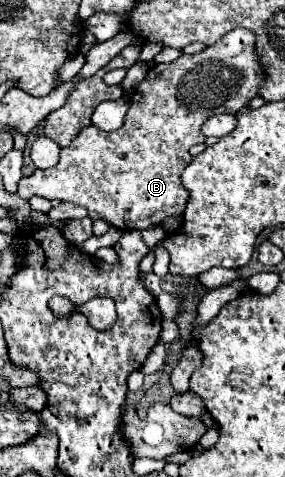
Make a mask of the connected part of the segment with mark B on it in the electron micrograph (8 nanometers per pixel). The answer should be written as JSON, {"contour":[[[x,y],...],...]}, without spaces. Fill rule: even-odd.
{"contour":[[[241,28],[231,30],[219,42],[193,56],[179,56],[171,64],[155,64],[145,80],[131,94],[131,108],[119,130],[103,132],[97,126],[83,128],[73,142],[61,150],[57,166],[47,170],[35,170],[29,178],[21,178],[17,194],[21,198],[59,198],[61,202],[73,202],[89,210],[91,220],[105,218],[119,230],[143,230],[163,224],[165,218],[179,218],[185,212],[189,190],[181,182],[183,170],[191,162],[189,148],[203,142],[201,124],[215,114],[237,114],[245,104],[257,96],[263,80],[261,66],[255,56],[255,34]]]}

